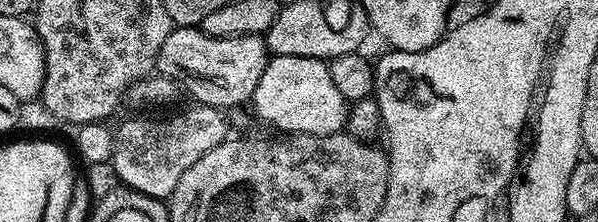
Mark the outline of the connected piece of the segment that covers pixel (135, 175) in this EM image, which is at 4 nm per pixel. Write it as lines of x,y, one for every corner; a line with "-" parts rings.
197,103
191,106
191,109
186,109
183,113
174,113
171,117
134,117
114,129
112,170
121,184
143,192
144,195
168,199
176,191
176,183
180,183
180,175
184,175
184,171
188,171
188,167
196,163
196,159
204,159
204,155
208,155
212,147
228,140
227,114
223,110

